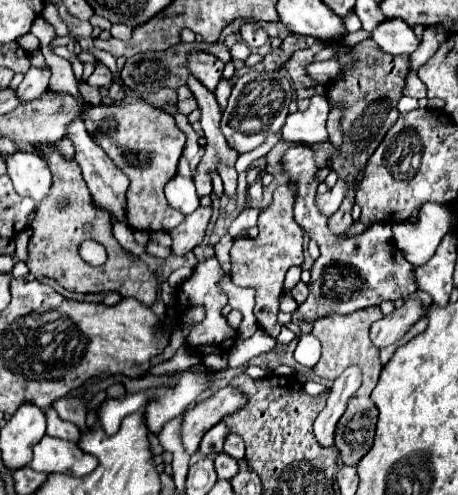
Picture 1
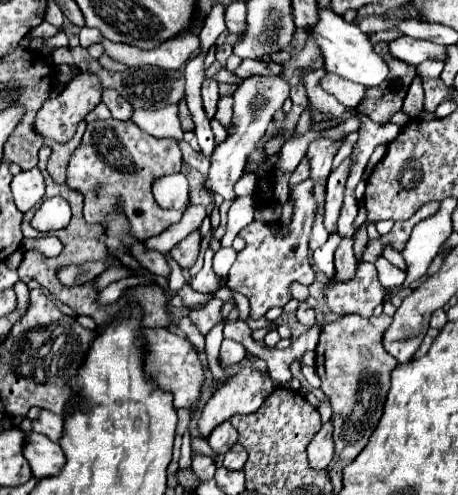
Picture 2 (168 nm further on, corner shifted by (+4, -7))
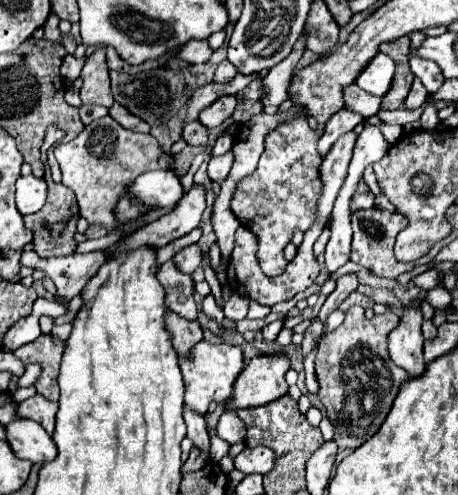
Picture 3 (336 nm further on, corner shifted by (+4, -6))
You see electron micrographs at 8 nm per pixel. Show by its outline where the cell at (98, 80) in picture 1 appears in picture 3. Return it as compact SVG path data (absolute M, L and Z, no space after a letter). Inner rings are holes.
M114 104L114 106L110 108L110 116L112 116L120 126L124 126L124 128L128 128L128 130L150 132L150 126L148 126L144 120L128 114L128 110L124 110L124 106L120 106L120 104Z

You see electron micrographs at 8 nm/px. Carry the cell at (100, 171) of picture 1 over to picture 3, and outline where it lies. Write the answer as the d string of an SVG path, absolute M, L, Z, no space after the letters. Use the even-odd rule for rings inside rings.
M168 260L158 268L158 278L160 278L160 284L166 288L168 308L186 320L196 320L198 306L192 298L194 280L182 274L180 270L176 270L172 260Z

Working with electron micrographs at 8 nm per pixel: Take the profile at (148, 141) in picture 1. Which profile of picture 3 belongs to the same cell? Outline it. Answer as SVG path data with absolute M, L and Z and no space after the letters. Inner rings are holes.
M110 116L90 122L72 142L58 144L54 156L62 170L62 184L72 188L76 194L80 216L88 222L102 224L106 230L116 226L112 210L120 194L126 192L138 174L158 168L174 168L174 160L162 152L154 136L124 130Z

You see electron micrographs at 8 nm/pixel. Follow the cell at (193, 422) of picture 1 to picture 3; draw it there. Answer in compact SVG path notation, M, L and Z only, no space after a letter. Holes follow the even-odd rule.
M260 354L242 370L234 386L234 402L226 408L254 408L282 398L288 392L286 372L292 368L284 354Z

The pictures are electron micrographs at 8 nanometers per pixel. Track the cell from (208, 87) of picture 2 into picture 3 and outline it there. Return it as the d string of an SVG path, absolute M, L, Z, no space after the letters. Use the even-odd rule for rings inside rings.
M222 96L212 106L208 106L206 110L200 112L200 122L208 130L212 130L212 128L224 124L226 120L230 120L234 114L234 108L236 108L236 98L234 96Z

